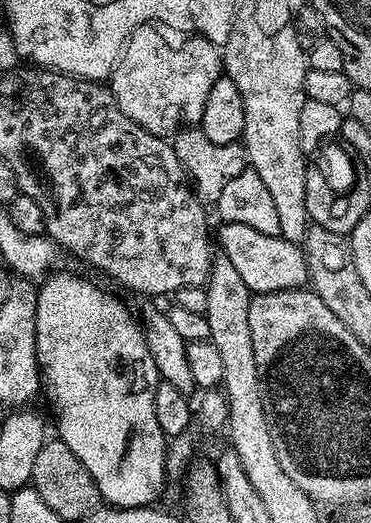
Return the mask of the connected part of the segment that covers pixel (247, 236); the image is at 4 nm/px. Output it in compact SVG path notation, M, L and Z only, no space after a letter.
M221 222L219 226L220 232L214 235L219 252L232 262L242 281L246 281L246 285L255 294L294 291L308 283L308 258L301 244L282 239L279 235L258 233L258 229L250 229L250 225Z

